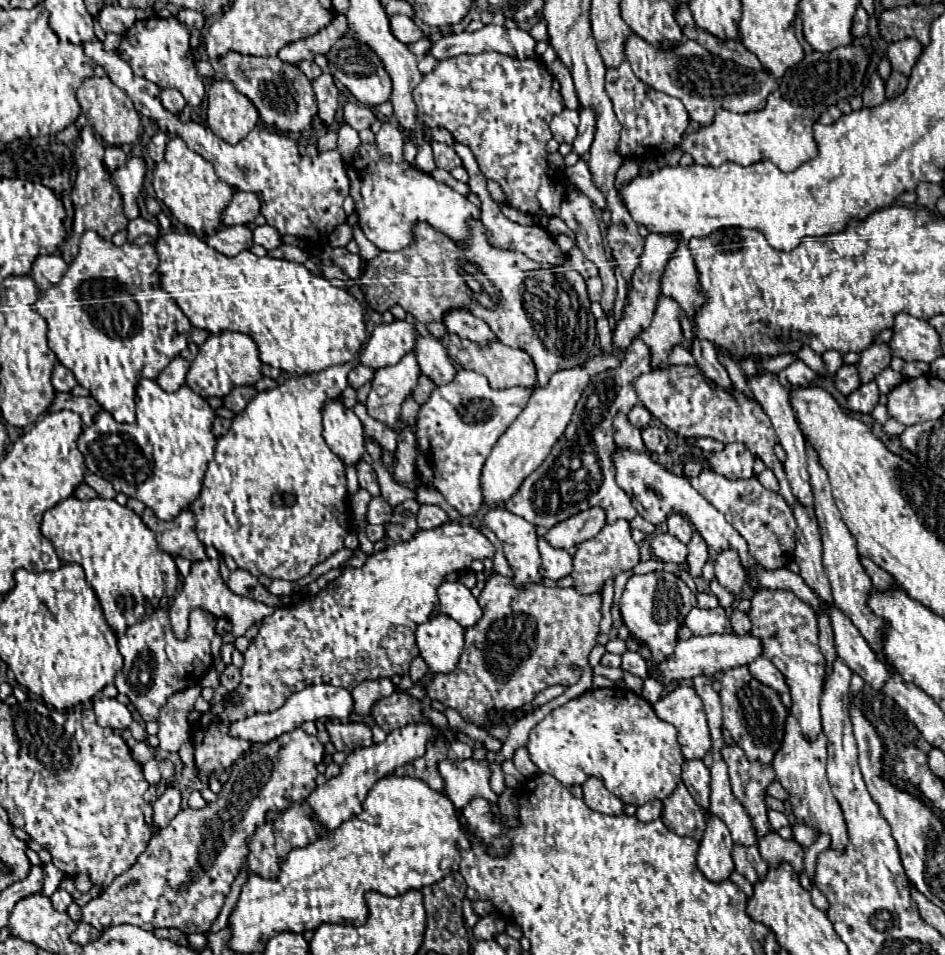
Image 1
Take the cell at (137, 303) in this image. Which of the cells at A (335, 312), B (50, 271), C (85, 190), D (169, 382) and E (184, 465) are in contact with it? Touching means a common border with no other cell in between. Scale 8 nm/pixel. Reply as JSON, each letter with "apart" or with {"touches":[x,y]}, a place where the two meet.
{"A":{"touches":[166,291]},"B":{"touches":[56,283]},"C":{"touches":[80,240]},"D":{"touches":[167,365]},"E":{"touches":[135,404]}}

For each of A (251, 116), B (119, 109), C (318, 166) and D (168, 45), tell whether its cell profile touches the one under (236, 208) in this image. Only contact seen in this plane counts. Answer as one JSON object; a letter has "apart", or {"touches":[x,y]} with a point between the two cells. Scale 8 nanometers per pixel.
{"A":"apart","B":"apart","C":{"touches":[253,192]},"D":"apart"}

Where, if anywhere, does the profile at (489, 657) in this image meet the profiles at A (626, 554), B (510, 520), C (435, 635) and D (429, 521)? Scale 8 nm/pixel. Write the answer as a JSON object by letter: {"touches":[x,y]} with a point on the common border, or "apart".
{"A":{"touches":[585,593]},"B":{"touches":[524,586]},"C":{"touches":[456,664]},"D":"apart"}

